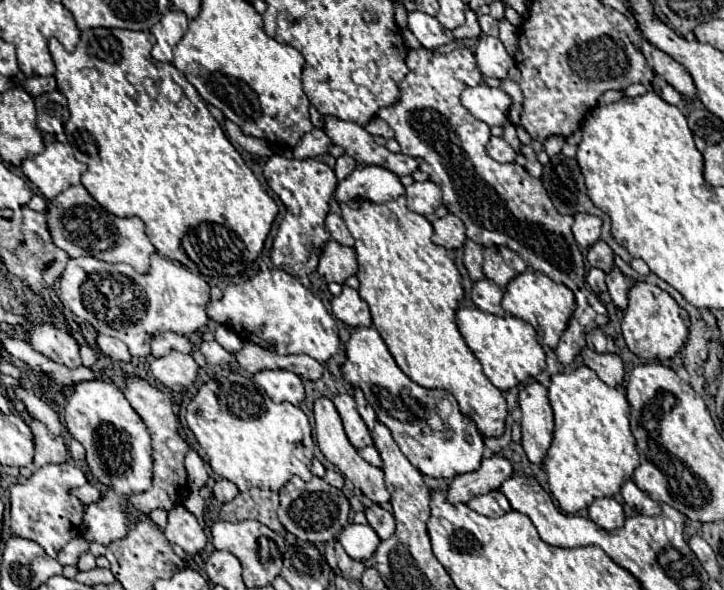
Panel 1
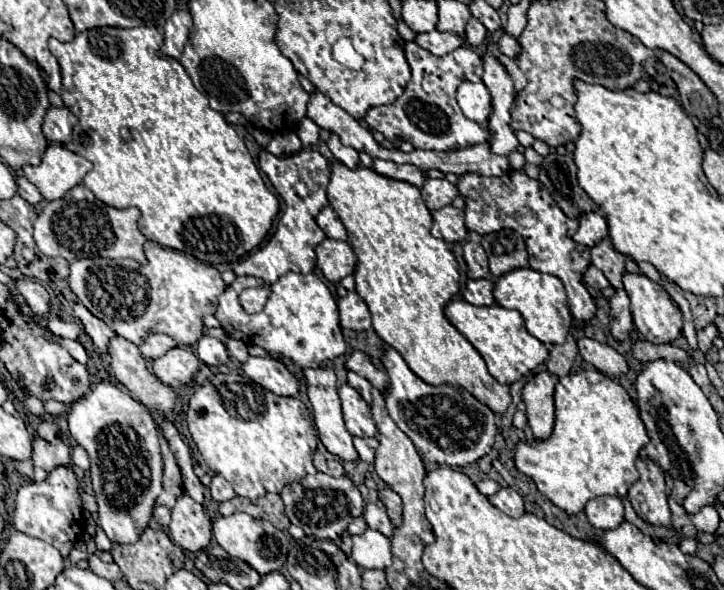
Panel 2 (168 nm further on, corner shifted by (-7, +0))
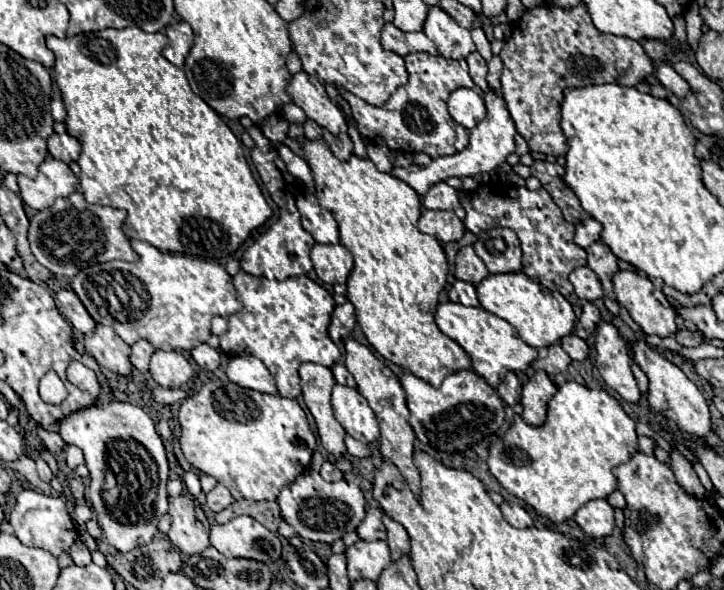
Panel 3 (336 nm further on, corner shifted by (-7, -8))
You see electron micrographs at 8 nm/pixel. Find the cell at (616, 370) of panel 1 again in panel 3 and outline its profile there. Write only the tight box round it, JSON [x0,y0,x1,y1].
[560,334,588,360]

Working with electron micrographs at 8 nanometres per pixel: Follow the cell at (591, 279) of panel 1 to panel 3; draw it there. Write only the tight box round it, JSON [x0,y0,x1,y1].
[568,266,602,300]

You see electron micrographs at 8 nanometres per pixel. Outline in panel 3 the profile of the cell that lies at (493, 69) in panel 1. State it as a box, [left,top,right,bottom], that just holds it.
[392,90,516,196]

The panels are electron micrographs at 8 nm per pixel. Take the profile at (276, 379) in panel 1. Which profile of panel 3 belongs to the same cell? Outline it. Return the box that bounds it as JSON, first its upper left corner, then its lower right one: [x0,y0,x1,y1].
[226,354,278,394]

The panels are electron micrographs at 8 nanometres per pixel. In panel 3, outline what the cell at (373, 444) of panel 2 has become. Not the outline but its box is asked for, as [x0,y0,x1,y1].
[344,434,370,458]

